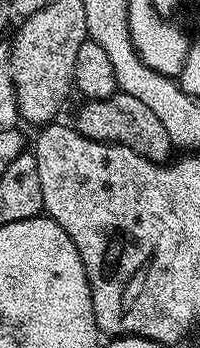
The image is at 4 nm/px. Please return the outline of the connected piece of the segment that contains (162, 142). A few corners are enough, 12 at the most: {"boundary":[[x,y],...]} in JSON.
{"boundary":[[119,91],[83,100],[80,135],[123,145],[149,161],[171,160],[160,118]]}

